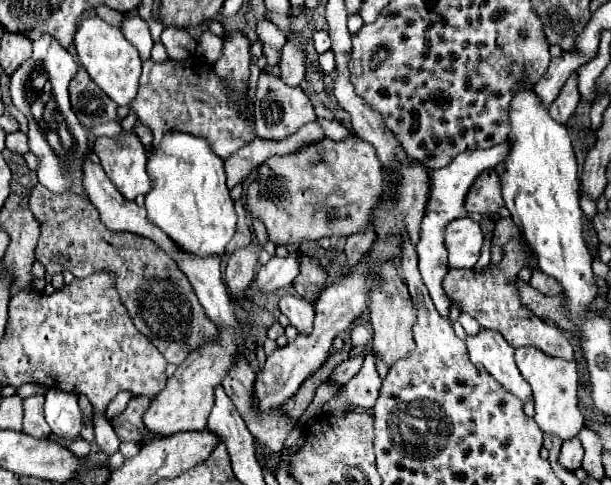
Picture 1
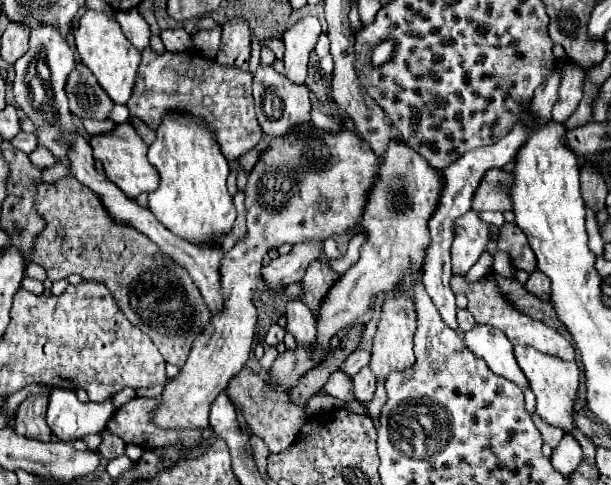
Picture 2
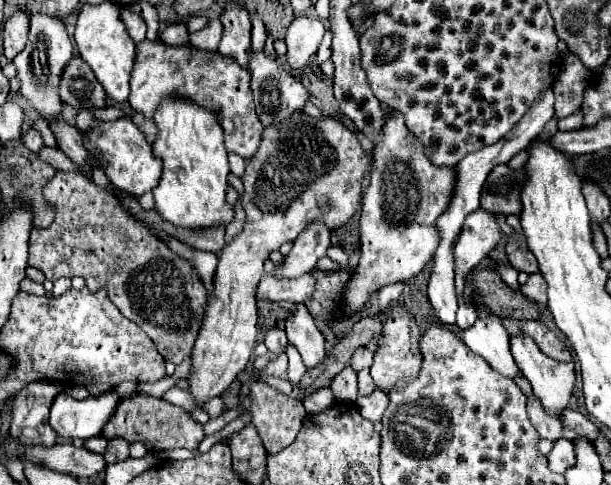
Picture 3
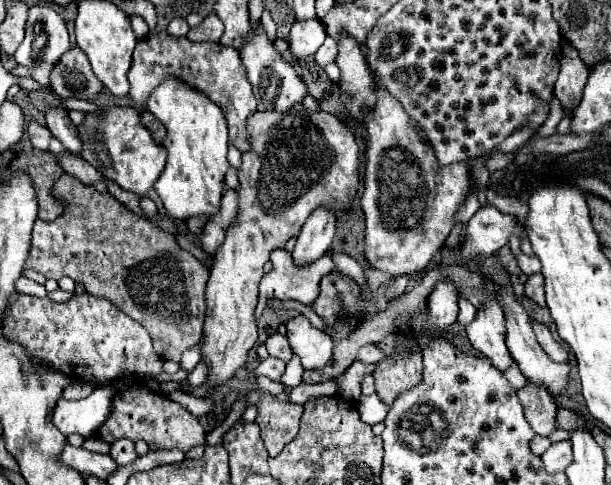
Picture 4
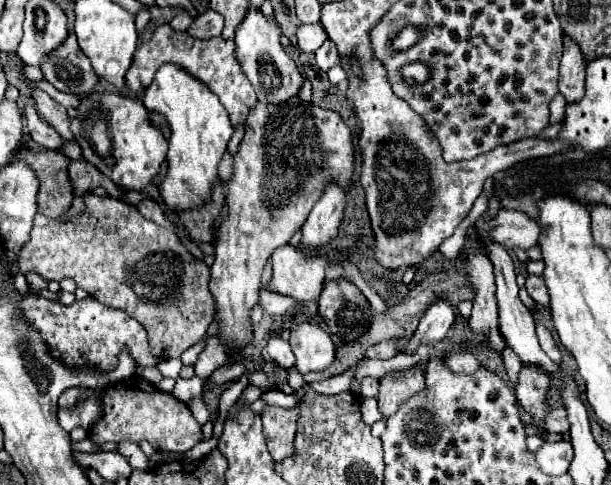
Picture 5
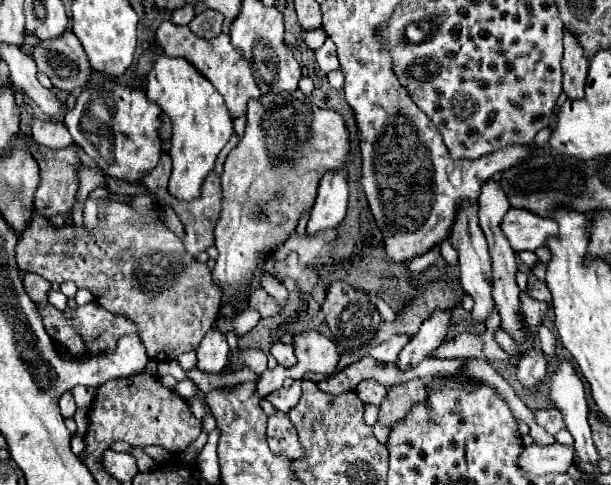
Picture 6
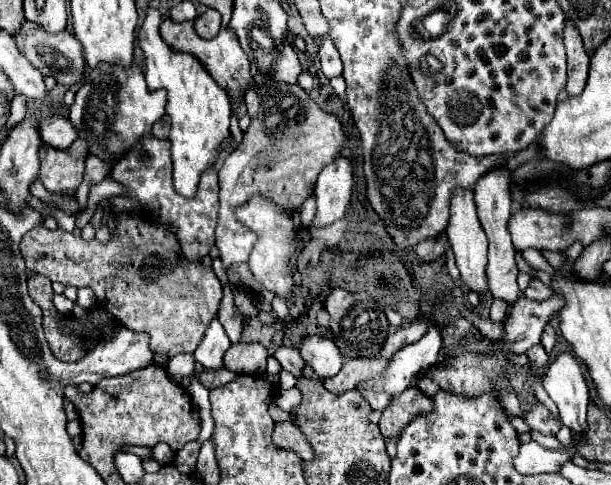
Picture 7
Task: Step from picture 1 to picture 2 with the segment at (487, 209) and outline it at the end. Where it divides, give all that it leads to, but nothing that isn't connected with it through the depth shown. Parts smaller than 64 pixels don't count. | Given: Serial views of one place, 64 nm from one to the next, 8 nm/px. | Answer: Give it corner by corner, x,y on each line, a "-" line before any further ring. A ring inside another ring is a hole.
492,168
484,174
480,186
474,192
472,198
472,210
498,210
506,212
512,210
512,204
508,200
508,188
512,184
512,174
502,172
500,168

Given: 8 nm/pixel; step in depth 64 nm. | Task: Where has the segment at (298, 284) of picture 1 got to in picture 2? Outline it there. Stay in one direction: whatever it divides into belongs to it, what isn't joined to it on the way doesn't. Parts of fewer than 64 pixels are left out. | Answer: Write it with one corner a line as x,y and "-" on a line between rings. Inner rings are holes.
314,260
314,262
306,268
304,278
300,280
300,284
302,284
300,300
302,300
304,304
308,304
308,308
310,308
312,312
318,312
324,294
328,292
328,288
330,288
338,278
340,278
340,274
336,274
328,264
324,264
324,262
320,262
320,260

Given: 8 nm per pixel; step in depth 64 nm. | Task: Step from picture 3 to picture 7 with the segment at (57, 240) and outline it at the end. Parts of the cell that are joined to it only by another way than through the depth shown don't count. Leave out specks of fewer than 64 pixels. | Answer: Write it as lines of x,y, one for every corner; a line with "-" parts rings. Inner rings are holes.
116,212
114,218
116,236
106,244
98,240
88,242
62,228
48,230
44,224
34,226
20,242
26,270
64,286
92,288
102,310
114,314
128,330
146,332
150,336
154,356
172,358
180,352
194,352
208,324
218,314
222,300
220,280
210,266
188,262
180,254
176,234
164,224
134,212

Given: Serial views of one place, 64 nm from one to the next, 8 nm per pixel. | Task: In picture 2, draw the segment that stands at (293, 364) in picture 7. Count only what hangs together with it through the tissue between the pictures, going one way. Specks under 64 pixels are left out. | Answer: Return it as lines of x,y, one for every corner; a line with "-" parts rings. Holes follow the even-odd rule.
272,324
270,330
268,330
268,334
266,334
266,344
276,346
276,344
282,342
282,340
284,340
284,328
278,326
278,324

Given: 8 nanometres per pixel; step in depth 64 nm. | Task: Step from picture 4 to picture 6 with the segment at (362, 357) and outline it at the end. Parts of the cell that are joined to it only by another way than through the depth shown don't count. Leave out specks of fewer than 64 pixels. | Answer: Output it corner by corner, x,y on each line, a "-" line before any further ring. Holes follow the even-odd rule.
392,336
388,342
378,344
376,348
370,350
370,356
376,358
378,362
396,362
400,350
406,346
410,336

